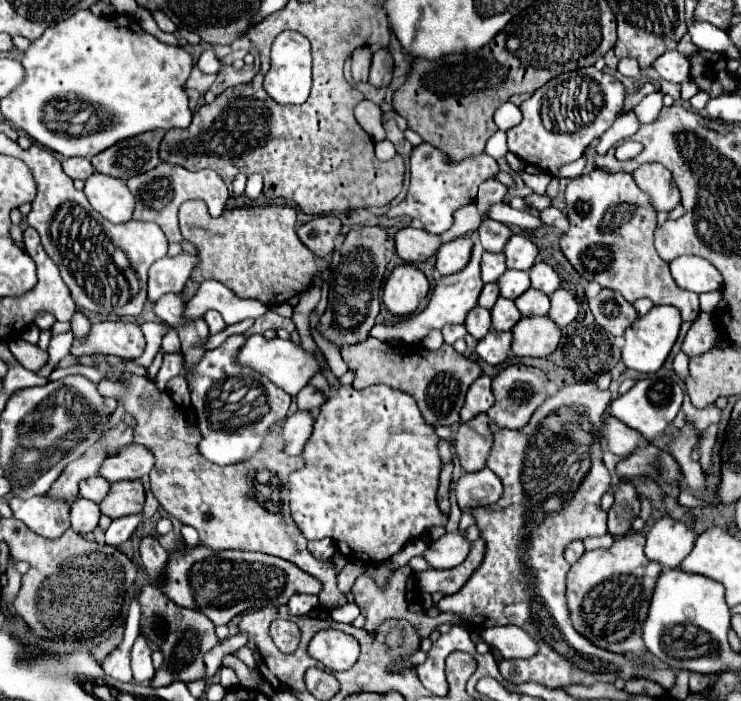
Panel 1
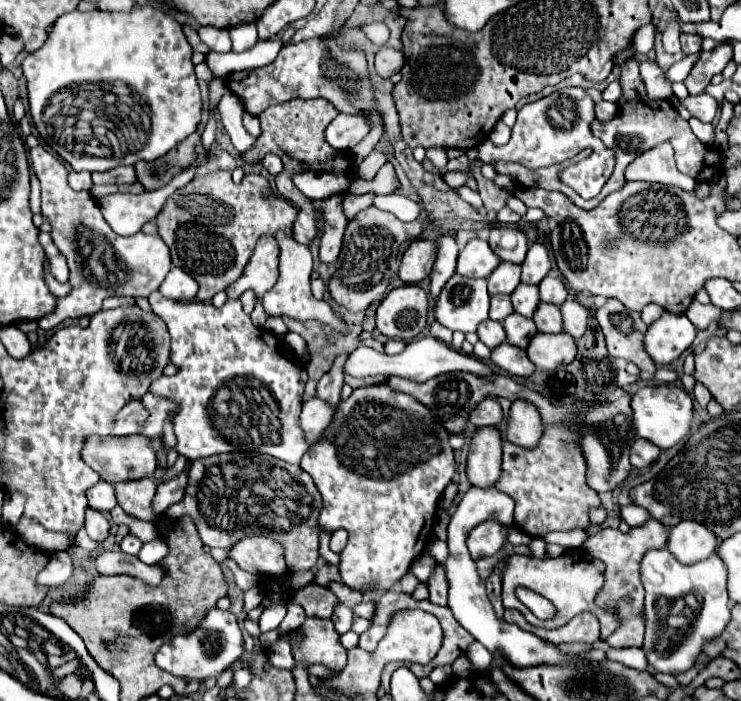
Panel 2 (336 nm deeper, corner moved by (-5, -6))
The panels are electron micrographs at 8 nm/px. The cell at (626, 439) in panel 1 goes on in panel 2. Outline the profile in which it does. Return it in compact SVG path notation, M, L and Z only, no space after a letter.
M635 438L631 444L631 464L635 468L643 468L653 464L661 454L661 448L657 448L655 444L651 444L649 440L643 438Z

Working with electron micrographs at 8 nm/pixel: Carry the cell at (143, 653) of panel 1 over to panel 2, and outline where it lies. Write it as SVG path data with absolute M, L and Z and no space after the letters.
M213 608L195 630L187 634L177 634L169 642L165 642L159 648L155 662L159 668L175 676L205 680L205 678L217 678L219 674L223 674L233 662L241 658L241 650L243 650L243 636L241 636L235 614L231 614L229 610Z

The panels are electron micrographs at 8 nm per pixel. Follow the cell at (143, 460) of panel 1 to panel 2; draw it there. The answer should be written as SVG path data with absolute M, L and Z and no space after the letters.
M93 434L83 444L81 454L83 454L83 460L87 462L87 466L91 466L101 476L101 480L105 480L109 484L117 484L117 482L125 482L125 480L139 480L143 476L153 476L153 472L157 468L157 456L155 456L155 450L151 448L151 440L143 438L141 434L123 436L123 438L115 438L115 436L99 438Z

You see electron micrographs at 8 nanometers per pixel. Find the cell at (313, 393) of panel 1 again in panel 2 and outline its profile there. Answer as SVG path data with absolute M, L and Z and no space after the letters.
M345 358L337 360L335 366L317 382L317 396L333 406L339 404L339 394L341 394L341 388L343 388L343 366Z

